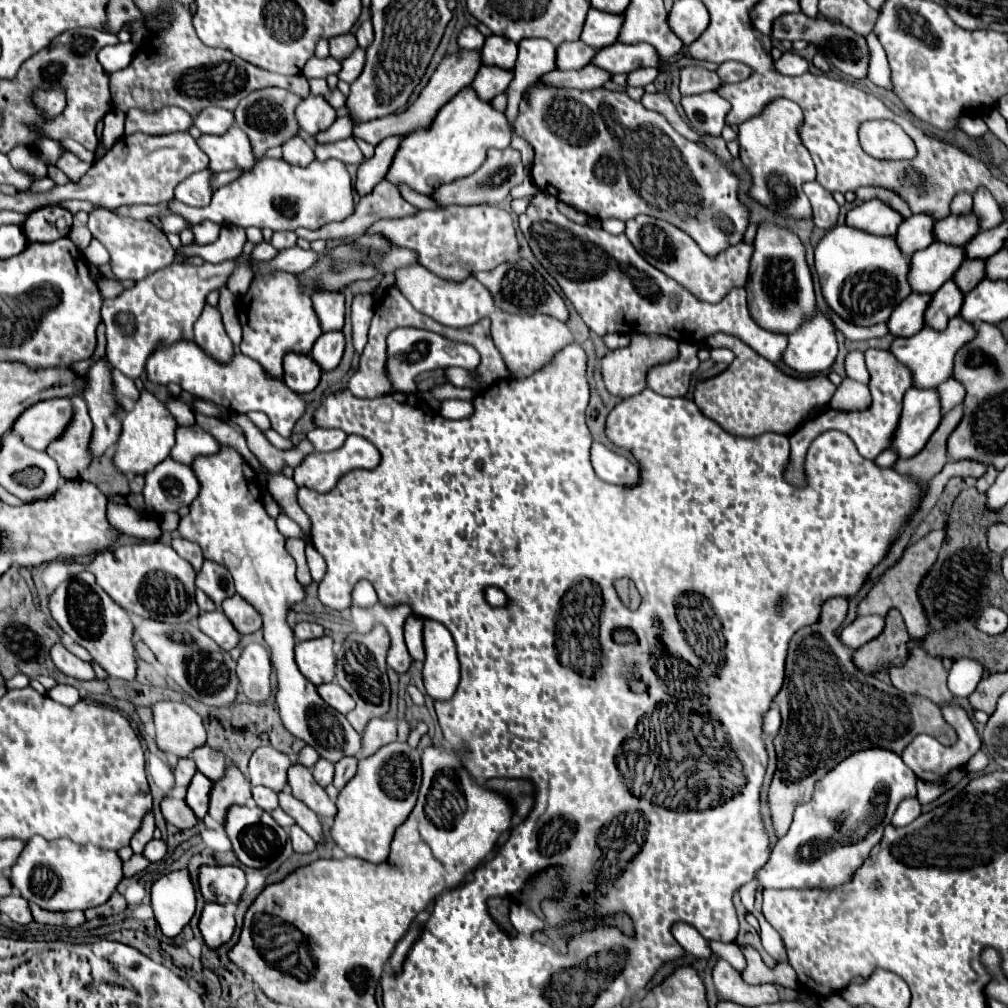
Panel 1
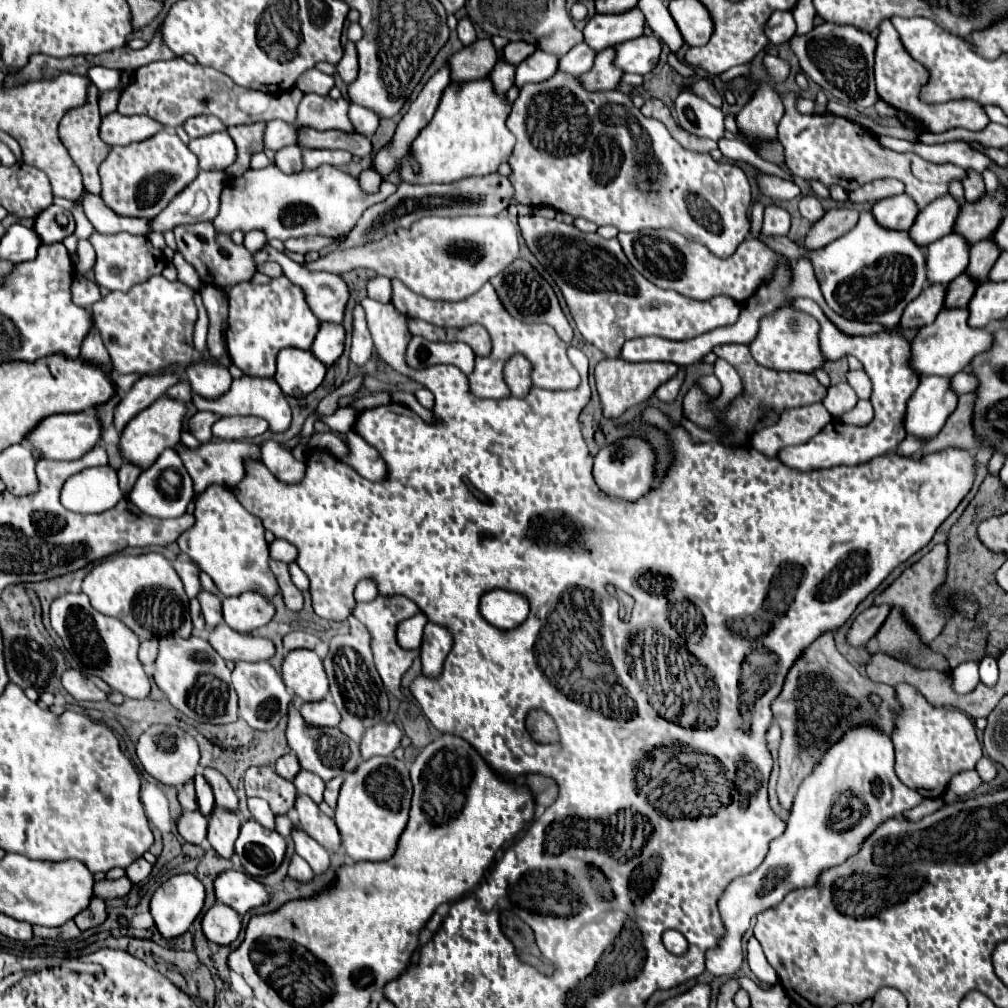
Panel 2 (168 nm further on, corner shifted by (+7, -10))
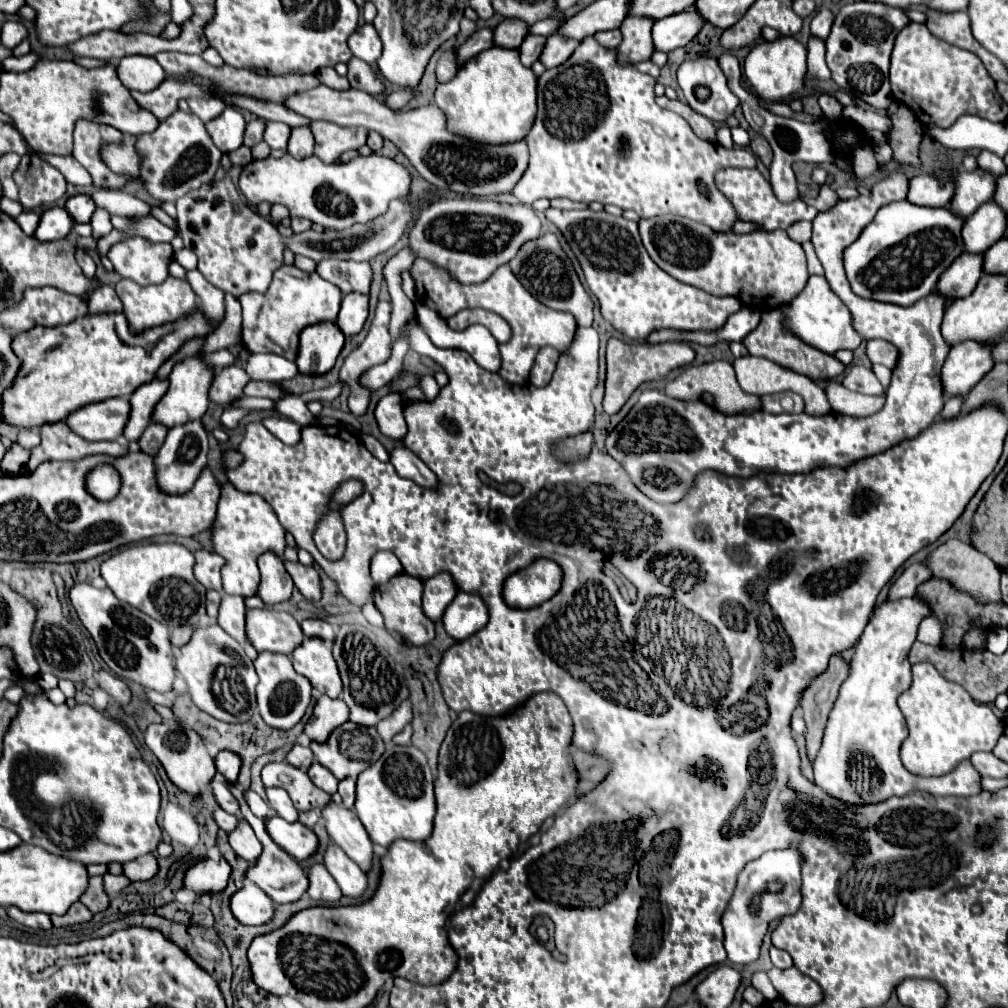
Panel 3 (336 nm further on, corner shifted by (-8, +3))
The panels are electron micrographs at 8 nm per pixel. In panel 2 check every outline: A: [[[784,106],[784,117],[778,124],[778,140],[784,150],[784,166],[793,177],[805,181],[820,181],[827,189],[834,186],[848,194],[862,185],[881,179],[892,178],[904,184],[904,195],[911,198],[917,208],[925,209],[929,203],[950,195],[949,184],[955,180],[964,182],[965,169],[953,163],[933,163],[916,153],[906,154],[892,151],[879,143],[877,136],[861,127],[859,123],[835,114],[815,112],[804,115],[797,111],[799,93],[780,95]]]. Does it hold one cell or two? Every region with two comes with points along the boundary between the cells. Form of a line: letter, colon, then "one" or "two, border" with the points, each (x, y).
A: one

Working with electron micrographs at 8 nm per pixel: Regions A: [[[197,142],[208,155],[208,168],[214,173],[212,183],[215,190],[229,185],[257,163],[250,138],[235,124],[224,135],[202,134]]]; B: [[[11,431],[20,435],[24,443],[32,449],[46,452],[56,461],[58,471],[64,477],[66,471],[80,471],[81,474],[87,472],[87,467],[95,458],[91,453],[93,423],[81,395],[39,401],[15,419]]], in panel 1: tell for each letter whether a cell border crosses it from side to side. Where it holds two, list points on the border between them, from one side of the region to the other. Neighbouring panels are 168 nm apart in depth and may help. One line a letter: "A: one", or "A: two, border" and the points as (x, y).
A: two, border (245, 170), (230, 169), (214, 173)
B: two, border (71, 398), (73, 407), (71, 420), (61, 435), (45, 449), (46, 451)

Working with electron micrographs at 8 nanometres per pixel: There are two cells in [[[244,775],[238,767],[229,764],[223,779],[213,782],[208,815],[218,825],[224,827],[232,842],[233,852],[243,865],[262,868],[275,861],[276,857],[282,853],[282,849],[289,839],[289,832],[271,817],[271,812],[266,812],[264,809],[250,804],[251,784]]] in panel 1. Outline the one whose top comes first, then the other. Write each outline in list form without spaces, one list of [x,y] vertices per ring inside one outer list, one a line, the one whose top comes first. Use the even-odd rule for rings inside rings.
[[[229,764],[223,779],[213,782],[208,815],[222,827],[225,827],[225,816],[231,807],[251,803],[251,784],[244,775],[238,767]]]
[[[252,804],[231,807],[225,816],[224,829],[232,842],[235,856],[247,867],[266,867],[282,853],[282,849],[289,839],[289,832],[271,817],[271,812],[266,812]]]

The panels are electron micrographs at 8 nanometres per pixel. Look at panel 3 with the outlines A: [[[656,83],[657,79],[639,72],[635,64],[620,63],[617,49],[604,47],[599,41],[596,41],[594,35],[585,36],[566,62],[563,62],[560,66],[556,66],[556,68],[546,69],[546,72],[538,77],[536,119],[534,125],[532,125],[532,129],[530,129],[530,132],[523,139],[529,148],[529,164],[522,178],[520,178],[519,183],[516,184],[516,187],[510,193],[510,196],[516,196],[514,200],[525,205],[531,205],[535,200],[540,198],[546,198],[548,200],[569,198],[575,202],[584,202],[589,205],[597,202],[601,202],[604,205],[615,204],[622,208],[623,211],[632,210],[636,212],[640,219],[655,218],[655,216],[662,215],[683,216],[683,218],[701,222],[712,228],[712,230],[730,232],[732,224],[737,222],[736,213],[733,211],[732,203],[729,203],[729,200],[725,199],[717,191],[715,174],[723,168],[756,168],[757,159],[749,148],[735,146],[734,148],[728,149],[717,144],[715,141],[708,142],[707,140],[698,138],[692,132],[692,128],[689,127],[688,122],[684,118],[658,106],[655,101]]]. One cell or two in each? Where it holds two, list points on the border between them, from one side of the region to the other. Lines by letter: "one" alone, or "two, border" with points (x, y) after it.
A: one

